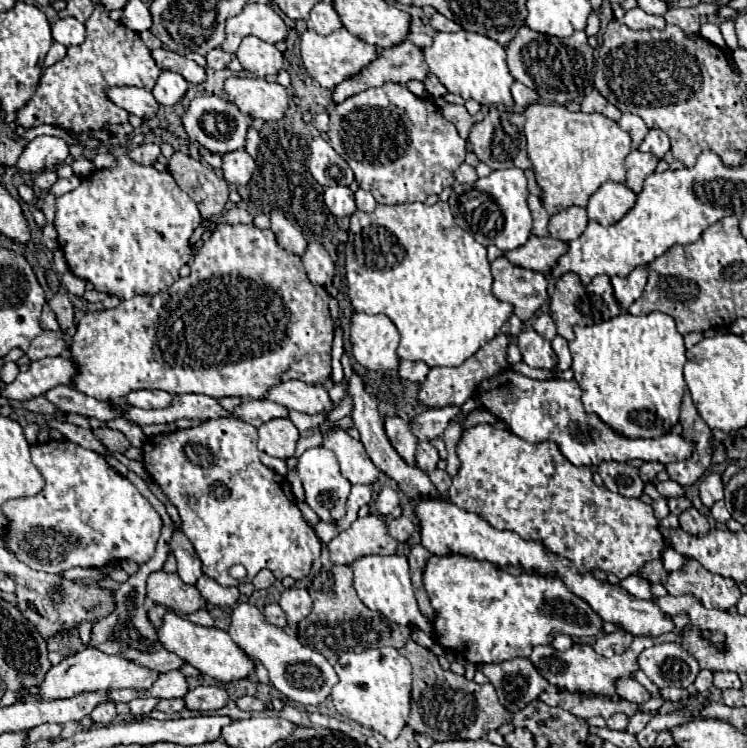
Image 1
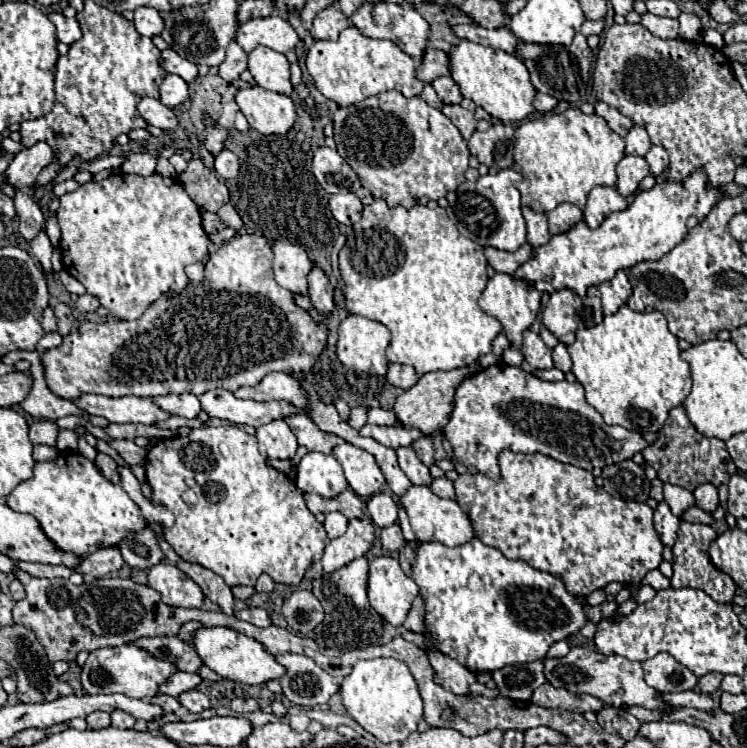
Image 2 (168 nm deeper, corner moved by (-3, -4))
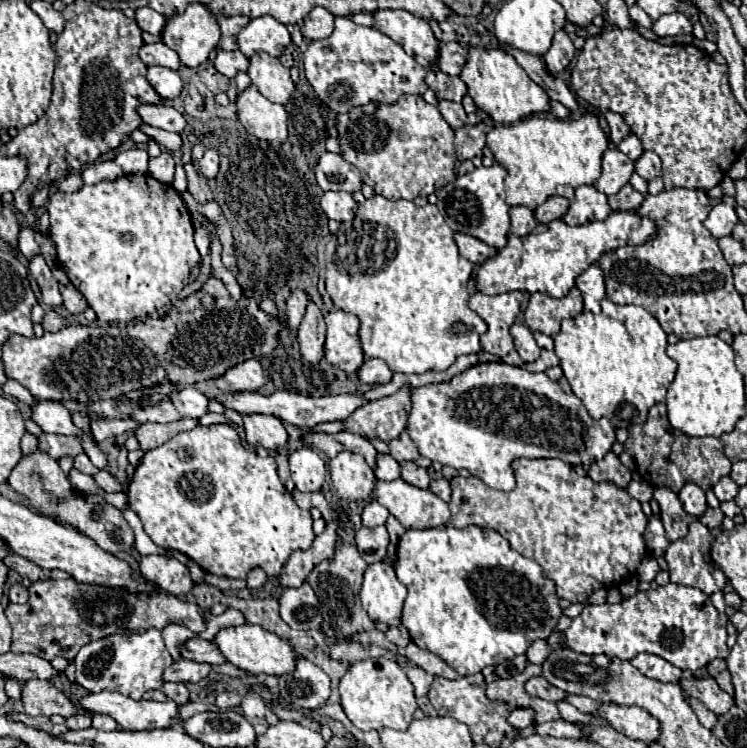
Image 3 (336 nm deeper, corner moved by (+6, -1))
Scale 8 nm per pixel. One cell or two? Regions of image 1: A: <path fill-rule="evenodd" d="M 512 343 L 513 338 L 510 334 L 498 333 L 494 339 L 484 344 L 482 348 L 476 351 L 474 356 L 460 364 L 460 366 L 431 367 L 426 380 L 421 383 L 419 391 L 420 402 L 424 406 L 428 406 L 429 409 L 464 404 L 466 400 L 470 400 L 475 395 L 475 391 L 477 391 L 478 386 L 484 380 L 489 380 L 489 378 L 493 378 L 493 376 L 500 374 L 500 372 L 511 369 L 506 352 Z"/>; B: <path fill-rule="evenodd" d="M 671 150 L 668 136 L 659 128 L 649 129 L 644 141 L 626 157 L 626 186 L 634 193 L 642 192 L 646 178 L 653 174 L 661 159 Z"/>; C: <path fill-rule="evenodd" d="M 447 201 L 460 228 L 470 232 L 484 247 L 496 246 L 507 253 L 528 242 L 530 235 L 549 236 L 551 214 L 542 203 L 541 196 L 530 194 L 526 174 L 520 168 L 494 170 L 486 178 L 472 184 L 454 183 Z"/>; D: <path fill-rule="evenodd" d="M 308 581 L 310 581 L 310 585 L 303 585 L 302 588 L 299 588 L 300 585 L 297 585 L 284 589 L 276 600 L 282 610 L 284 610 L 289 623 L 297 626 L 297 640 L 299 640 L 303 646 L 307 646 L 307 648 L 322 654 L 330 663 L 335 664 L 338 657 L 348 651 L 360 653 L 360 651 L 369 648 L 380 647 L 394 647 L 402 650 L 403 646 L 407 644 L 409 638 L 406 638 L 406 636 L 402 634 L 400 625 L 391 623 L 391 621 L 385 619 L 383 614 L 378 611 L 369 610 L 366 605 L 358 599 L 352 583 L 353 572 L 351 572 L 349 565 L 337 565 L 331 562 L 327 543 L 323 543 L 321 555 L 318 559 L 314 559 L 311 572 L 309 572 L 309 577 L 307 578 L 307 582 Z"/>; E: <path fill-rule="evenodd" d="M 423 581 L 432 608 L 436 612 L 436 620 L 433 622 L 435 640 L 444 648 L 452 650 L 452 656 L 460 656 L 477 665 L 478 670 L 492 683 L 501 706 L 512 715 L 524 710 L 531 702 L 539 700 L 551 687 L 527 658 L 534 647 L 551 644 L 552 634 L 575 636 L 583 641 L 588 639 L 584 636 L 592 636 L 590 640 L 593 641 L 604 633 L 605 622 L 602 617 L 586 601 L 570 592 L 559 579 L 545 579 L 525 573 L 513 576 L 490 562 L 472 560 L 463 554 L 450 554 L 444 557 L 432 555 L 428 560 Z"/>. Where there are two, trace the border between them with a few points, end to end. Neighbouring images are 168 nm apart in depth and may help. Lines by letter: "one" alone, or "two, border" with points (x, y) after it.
A: one
B: two, border (636, 149), (648, 151), (660, 159)
C: two, border (530, 194), (527, 197), (527, 205), (532, 217), (532, 234)
D: two, border (306, 586), (312, 600), (312, 607), (295, 625)
E: two, border (526, 657), (517, 656), (501, 662), (476, 664)

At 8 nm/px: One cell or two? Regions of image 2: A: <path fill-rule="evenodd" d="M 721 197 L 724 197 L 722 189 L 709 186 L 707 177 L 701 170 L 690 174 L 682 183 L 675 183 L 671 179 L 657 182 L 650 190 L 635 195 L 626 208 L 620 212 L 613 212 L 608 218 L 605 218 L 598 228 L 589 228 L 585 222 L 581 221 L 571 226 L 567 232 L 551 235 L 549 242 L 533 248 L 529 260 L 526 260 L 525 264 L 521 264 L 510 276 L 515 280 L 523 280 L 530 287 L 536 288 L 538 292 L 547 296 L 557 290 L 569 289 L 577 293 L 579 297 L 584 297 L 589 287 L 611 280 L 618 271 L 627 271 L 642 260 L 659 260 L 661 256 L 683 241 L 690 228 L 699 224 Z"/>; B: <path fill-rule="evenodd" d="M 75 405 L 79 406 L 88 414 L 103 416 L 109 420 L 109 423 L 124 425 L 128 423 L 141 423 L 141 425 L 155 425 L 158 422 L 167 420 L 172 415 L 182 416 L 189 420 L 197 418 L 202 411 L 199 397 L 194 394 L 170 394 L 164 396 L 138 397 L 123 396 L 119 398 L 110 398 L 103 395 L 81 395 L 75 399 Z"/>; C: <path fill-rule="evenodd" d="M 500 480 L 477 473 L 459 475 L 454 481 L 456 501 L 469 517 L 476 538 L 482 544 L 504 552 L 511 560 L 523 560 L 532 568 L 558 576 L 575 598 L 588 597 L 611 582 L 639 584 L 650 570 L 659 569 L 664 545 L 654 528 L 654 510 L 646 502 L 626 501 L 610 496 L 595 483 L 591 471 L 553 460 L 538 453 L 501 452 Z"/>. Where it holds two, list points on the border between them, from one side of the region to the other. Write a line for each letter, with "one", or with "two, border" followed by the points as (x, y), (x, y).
A: one
B: two, border (153, 398), (157, 404), (171, 415)
C: one

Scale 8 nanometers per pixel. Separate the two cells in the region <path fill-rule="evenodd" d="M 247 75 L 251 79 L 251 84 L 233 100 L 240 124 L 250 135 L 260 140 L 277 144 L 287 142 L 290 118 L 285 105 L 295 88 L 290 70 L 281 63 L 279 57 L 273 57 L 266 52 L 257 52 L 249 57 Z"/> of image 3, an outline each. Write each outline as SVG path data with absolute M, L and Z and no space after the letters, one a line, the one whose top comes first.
M257 52L249 57L247 75L253 84L269 101L285 106L294 92L290 70L280 61L266 52Z
M253 84L233 101L238 120L250 135L277 144L287 142L290 118L285 106L266 99Z

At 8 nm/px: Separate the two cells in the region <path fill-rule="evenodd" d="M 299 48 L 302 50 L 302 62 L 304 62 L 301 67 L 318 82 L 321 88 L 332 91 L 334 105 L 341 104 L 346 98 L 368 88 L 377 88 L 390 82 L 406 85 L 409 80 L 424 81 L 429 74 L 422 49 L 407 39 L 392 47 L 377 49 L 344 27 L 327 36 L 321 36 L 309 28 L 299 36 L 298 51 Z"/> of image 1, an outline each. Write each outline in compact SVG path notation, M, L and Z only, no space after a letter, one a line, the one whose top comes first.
M342 27L327 36L321 36L313 29L307 29L304 34L299 36L297 42L297 50L302 50L301 67L307 71L321 88L332 90L336 85L358 74L364 66L377 58L377 47L373 44L368 44L366 41L354 36Z
M405 39L402 43L392 47L377 49L377 58L374 61L369 62L358 74L346 78L346 80L343 80L331 90L332 100L334 100L334 105L341 104L346 98L366 91L368 88L377 88L390 82L406 85L409 80L424 81L428 74L422 49L417 48L416 45Z

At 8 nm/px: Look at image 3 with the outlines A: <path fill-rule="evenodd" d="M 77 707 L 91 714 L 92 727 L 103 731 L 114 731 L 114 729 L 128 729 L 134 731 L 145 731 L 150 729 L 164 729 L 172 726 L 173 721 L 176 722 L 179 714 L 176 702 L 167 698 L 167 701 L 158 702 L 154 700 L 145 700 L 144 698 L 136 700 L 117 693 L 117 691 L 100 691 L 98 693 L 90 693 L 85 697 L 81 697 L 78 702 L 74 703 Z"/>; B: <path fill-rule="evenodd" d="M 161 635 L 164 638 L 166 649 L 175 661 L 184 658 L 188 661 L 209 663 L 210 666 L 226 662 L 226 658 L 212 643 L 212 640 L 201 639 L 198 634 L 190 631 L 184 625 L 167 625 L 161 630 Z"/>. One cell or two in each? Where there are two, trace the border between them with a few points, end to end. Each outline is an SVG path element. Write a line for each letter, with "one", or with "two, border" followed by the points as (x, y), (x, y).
A: two, border (91, 714), (93, 712), (108, 714), (119, 727)
B: two, border (195, 634), (180, 647), (181, 657)

